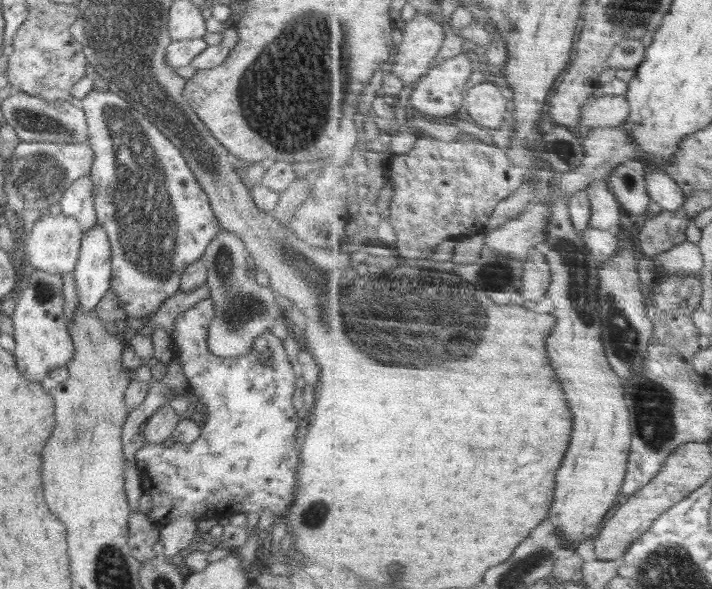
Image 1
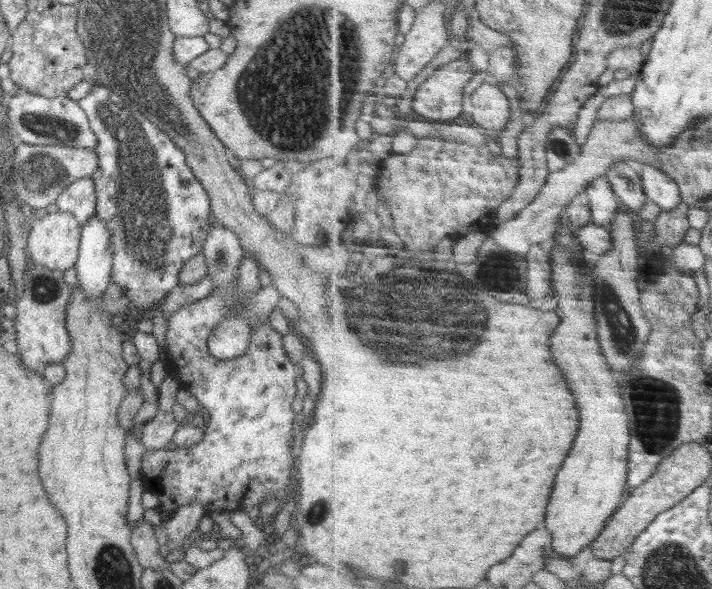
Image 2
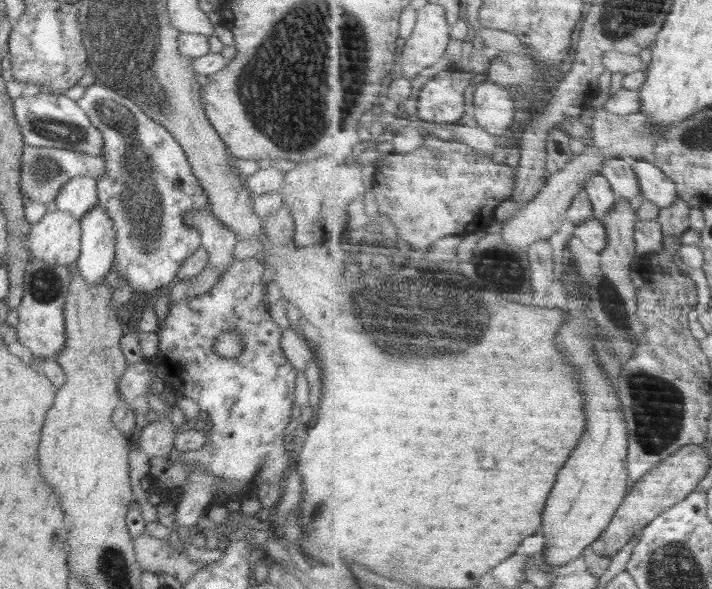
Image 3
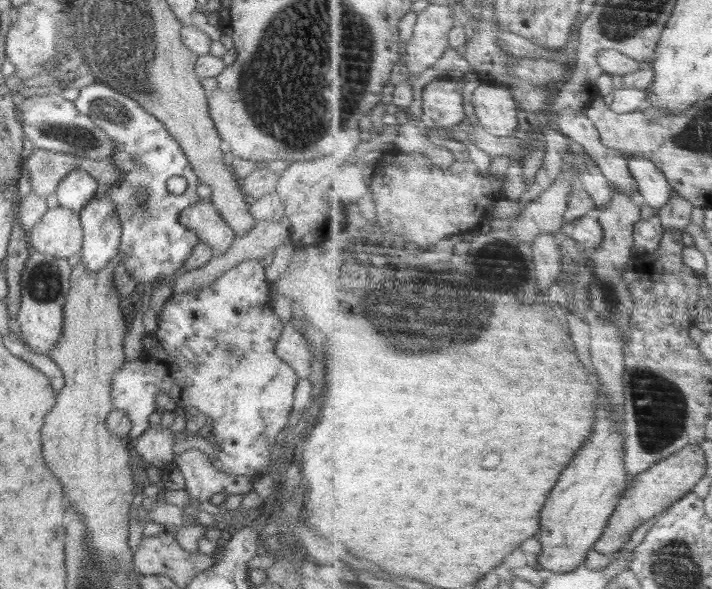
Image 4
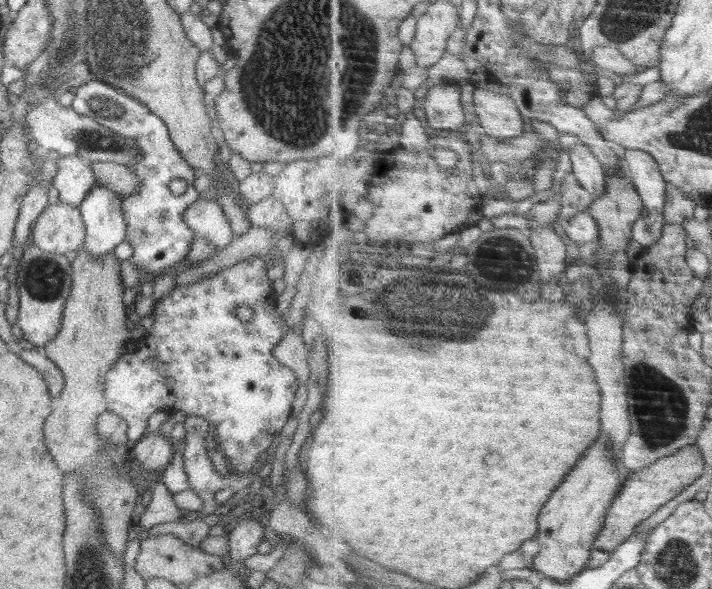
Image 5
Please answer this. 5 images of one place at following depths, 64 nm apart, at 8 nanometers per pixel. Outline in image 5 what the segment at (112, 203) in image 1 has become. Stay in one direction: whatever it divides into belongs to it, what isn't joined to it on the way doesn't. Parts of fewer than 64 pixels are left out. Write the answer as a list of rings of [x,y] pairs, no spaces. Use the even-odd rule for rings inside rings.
[[[94,77],[84,85],[76,87],[75,97],[70,107],[78,114],[93,118],[114,134],[125,139],[134,139],[142,149],[141,154],[130,166],[130,170],[138,177],[140,187],[128,197],[119,196],[124,222],[126,222],[124,241],[128,242],[133,249],[133,254],[128,260],[136,266],[143,279],[154,278],[174,268],[182,269],[182,266],[187,263],[191,242],[196,237],[182,217],[188,206],[200,199],[199,192],[194,187],[198,172],[187,163],[175,147],[169,137],[167,126],[139,100]],[[173,178],[182,178],[188,185],[186,192],[181,196],[175,196],[170,191],[168,185]]]

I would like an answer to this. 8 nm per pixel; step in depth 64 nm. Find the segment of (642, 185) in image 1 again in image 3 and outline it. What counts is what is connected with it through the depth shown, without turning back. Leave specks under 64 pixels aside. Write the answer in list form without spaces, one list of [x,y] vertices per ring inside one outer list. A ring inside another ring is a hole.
[[[630,159],[607,160],[601,172],[608,177],[618,196],[636,207],[644,201],[640,179]]]

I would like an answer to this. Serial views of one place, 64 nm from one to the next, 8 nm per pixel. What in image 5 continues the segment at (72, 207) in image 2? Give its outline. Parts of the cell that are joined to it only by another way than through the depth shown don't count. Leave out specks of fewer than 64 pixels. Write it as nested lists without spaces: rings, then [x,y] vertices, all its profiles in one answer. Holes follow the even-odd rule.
[[[80,155],[60,156],[58,170],[53,178],[54,187],[60,194],[62,204],[79,208],[86,194],[96,186],[96,179],[90,162]]]

